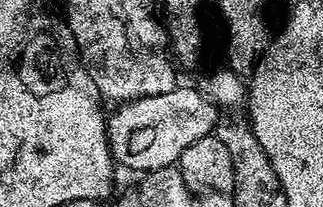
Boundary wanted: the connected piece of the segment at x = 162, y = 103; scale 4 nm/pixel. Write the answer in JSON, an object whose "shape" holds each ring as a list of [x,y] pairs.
{"shape":[[[177,87],[162,95],[133,100],[117,109],[120,110],[106,121],[108,146],[113,162],[128,169],[149,171],[175,166],[190,143],[209,136],[218,125],[217,106],[199,88]]]}

